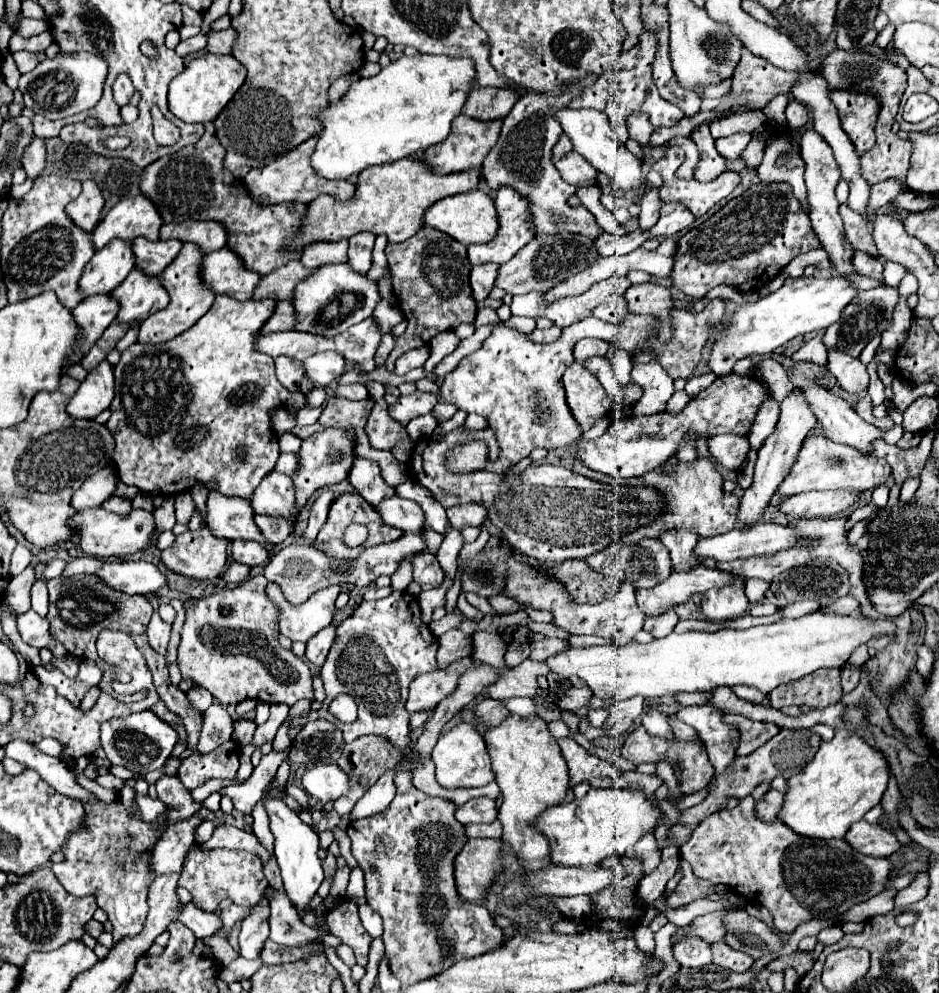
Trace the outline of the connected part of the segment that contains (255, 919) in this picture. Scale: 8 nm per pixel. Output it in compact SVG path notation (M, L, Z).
M262 898L258 906L254 906L252 914L242 922L240 930L240 956L248 960L256 960L262 954L262 946L268 940L268 898Z

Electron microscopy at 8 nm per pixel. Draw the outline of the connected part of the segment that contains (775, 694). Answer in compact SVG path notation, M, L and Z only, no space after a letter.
M838 668L816 670L806 678L798 678L798 682L788 682L770 692L772 708L782 706L810 706L810 708L826 708L836 704L842 694Z

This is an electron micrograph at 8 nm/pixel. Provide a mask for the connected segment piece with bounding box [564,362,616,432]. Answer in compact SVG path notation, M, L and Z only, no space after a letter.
M574 362L564 372L564 388L566 402L584 432L590 430L598 418L616 410L614 404L610 404L610 396L600 386L598 378L584 370L580 362Z

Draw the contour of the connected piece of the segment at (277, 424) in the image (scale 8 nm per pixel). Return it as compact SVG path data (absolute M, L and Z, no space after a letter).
M278 408L278 410L272 412L272 424L274 424L274 432L278 436L282 436L284 432L288 432L290 428L296 426L296 418L292 414L288 414L286 410L280 410Z

